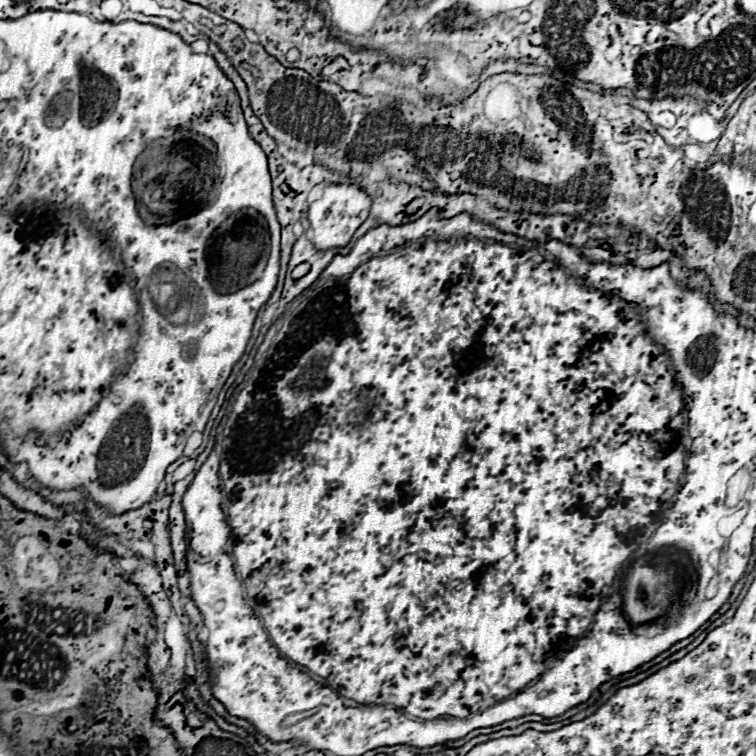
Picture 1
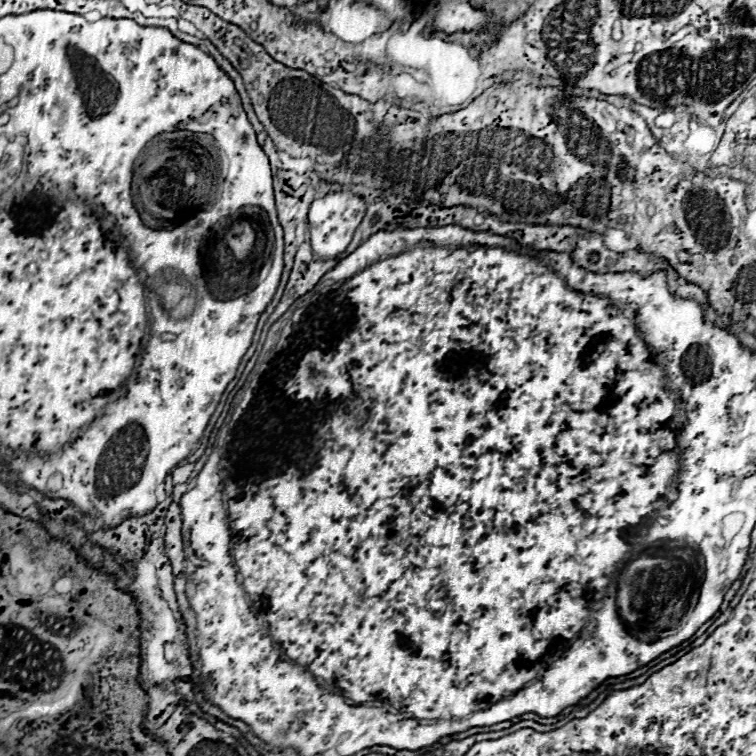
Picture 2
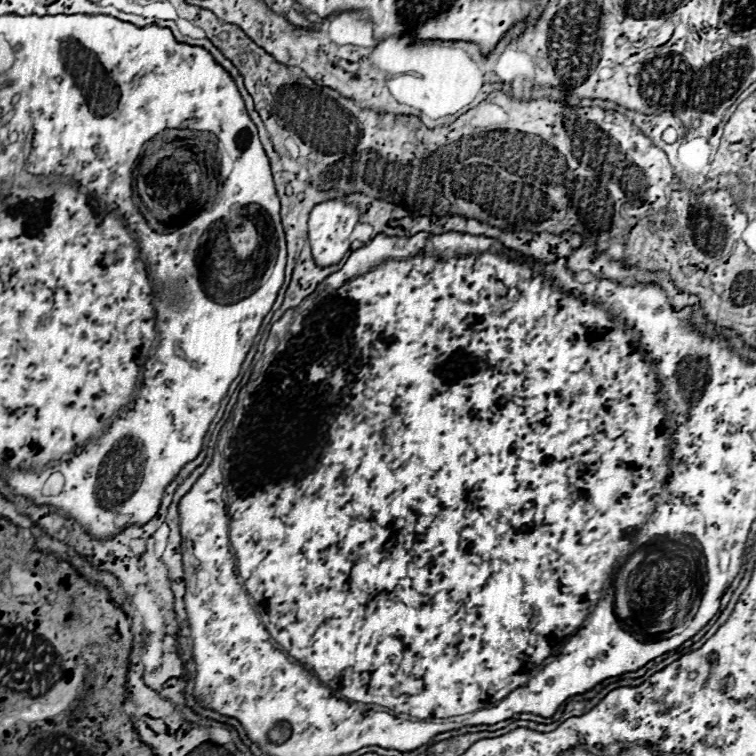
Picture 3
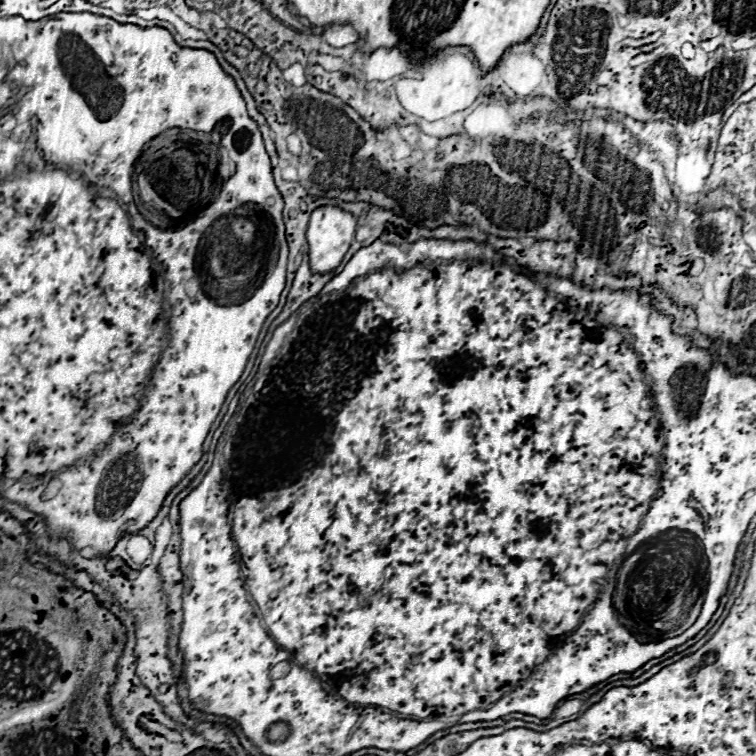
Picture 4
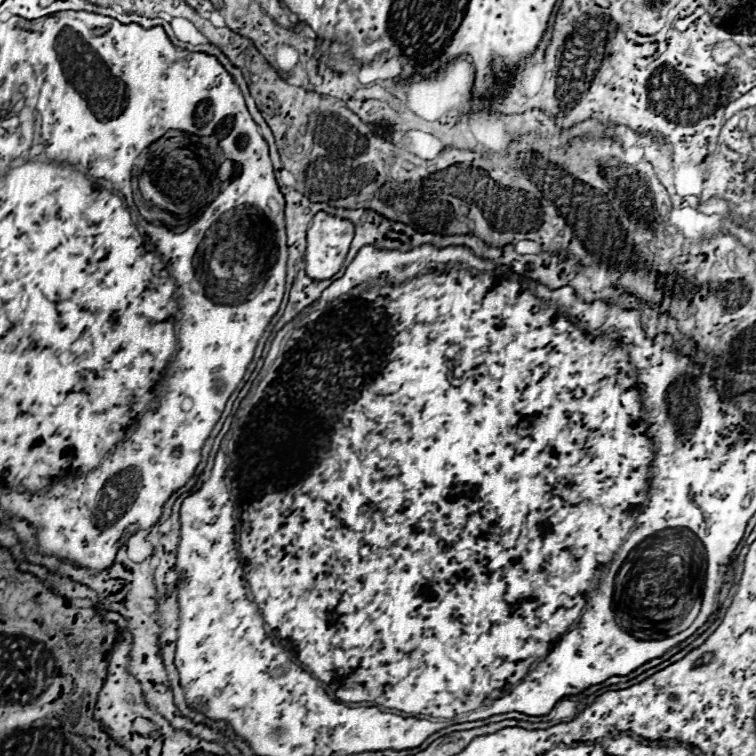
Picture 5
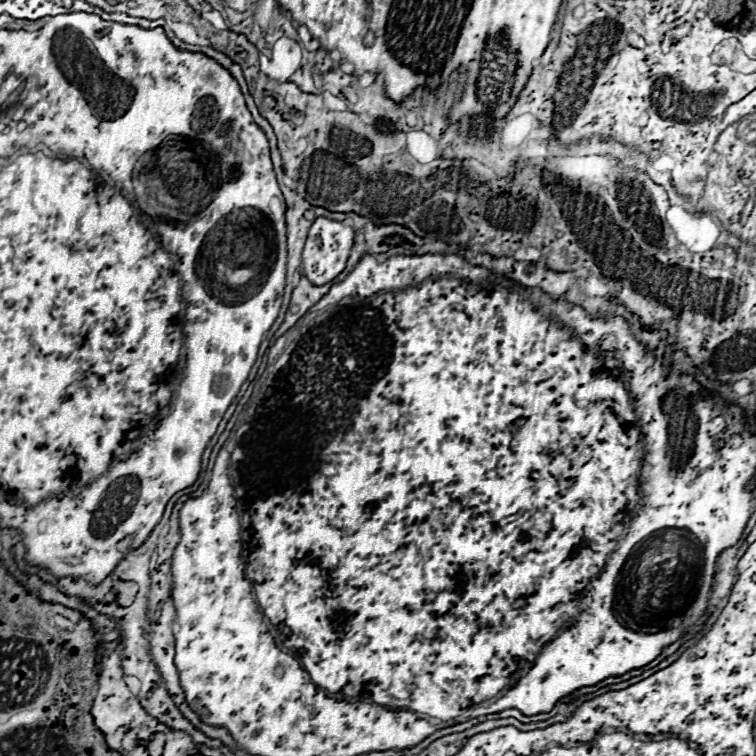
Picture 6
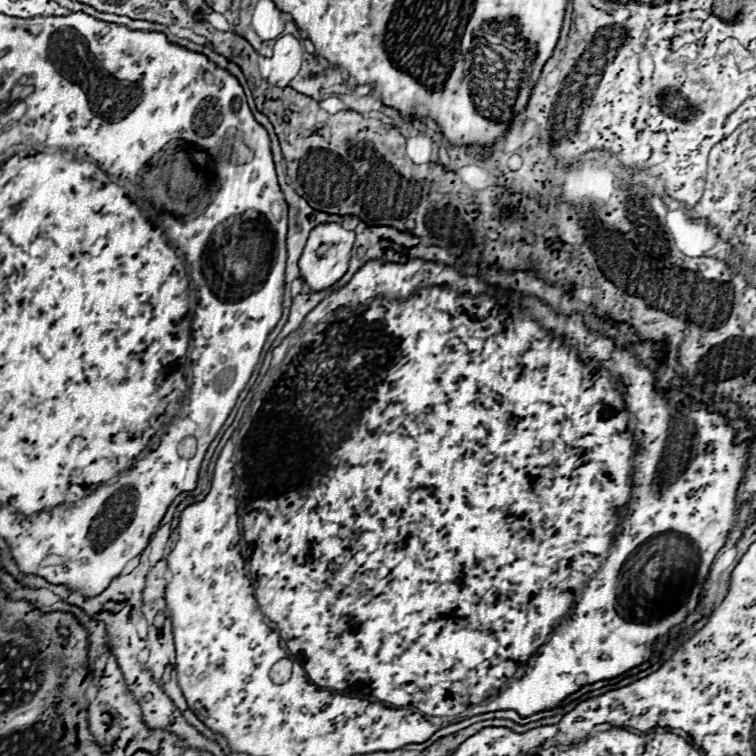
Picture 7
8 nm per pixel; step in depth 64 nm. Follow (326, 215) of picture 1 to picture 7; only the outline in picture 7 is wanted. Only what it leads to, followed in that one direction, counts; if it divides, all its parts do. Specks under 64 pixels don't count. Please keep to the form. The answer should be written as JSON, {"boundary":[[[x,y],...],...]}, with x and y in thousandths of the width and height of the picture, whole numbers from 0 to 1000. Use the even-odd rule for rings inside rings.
{"boundary":[[[423,296],[410,307],[410,315],[405,320],[402,336],[397,341],[397,365],[402,368],[402,373],[415,384],[423,386],[429,381],[437,381],[439,376],[444,376],[460,357],[460,347],[463,347],[463,331],[468,323],[468,307],[466,304],[455,304],[450,296]],[[423,325],[437,325],[426,339],[421,336]]]}

